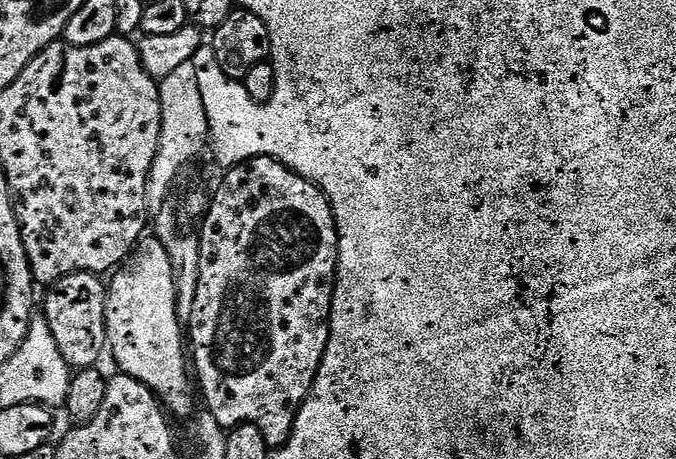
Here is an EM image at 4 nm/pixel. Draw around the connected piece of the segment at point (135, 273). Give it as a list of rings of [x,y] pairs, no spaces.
[[[155,238],[141,239],[132,255],[120,265],[118,271],[107,281],[106,314],[104,325],[108,328],[107,347],[110,356],[116,359],[116,364],[125,376],[132,376],[142,382],[156,395],[157,401],[173,417],[188,416],[198,400],[192,397],[194,380],[190,375],[190,356],[186,351],[186,332],[182,327],[179,312],[176,309],[176,282],[172,272],[170,254],[166,246]]]

